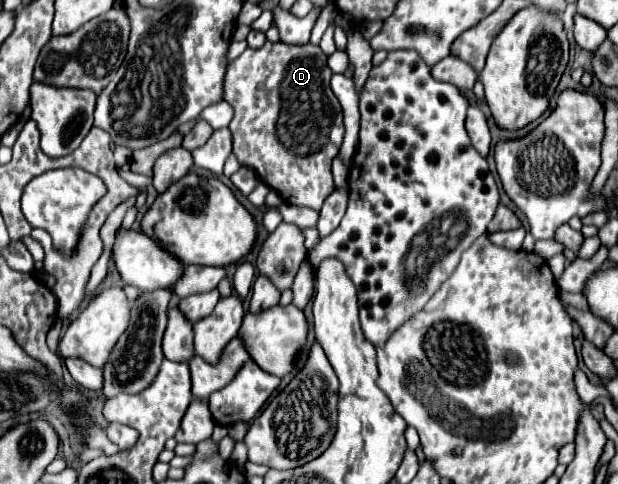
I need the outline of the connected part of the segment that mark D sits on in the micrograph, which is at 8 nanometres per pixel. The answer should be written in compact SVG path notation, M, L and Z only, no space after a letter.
M266 41L260 49L246 49L234 59L224 79L224 101L234 107L230 131L234 137L234 155L238 161L256 171L256 175L274 189L286 203L320 211L324 199L336 189L332 179L332 159L338 155L344 123L342 107L330 89L330 67L318 45L286 45L284 41Z

